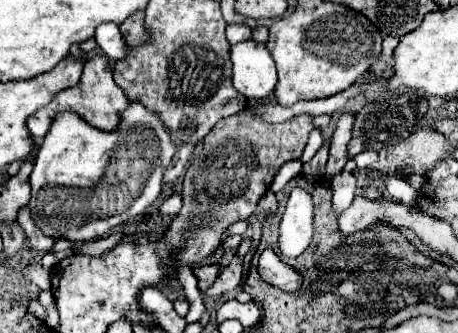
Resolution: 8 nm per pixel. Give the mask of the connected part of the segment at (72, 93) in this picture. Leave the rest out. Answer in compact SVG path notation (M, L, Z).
M93 56L93 58L89 58L89 60L85 62L81 80L79 80L73 88L59 92L59 94L53 98L53 102L49 104L47 110L37 110L33 116L29 116L27 126L29 126L29 132L31 132L37 140L41 140L41 138L47 134L47 130L49 130L53 118L55 118L59 112L75 112L75 114L79 114L83 120L87 120L93 128L99 128L99 130L103 130L103 132L113 132L115 128L119 128L119 124L121 124L119 114L127 108L127 104L129 104L129 100L127 100L125 92L113 82L113 74L111 74L111 66L109 66L107 58L105 58L105 56Z

